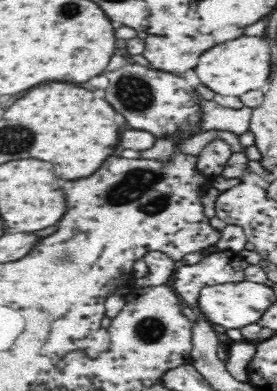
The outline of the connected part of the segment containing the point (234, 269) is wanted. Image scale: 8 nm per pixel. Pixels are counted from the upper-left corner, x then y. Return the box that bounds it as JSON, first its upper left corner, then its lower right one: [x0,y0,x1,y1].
[173,250,248,307]

